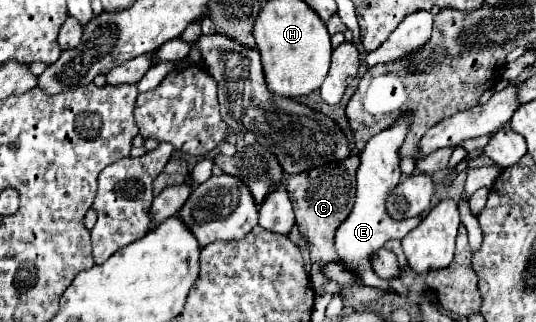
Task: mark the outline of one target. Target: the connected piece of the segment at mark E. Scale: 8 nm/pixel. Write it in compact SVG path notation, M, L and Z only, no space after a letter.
M404 112L394 120L394 124L376 136L372 136L366 144L366 148L360 152L360 166L356 174L356 202L348 218L338 226L336 236L334 236L334 246L338 252L340 262L352 270L366 286L382 288L388 290L388 282L378 278L376 272L372 270L370 258L376 250L380 250L388 240L392 238L404 238L412 228L418 226L420 215L410 220L394 220L388 210L386 210L386 200L390 192L398 186L400 180L400 156L398 150L404 144L408 132L410 132L410 122L412 122L412 112Z

